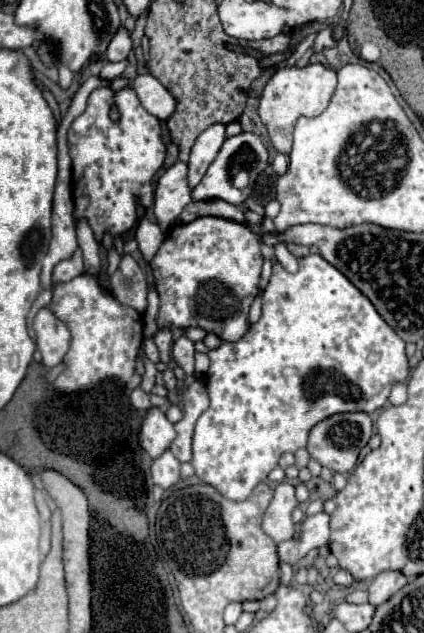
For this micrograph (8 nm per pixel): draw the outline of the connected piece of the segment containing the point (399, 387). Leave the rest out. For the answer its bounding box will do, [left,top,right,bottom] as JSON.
[390,384,406,406]

